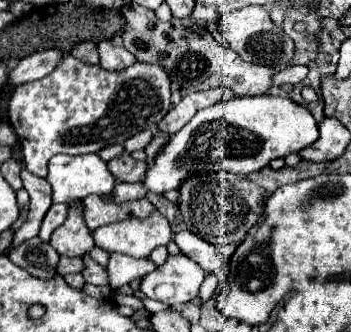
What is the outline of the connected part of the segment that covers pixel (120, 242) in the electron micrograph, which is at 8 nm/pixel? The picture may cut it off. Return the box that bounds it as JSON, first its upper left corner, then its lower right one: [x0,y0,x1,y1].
[94,211,172,259]

